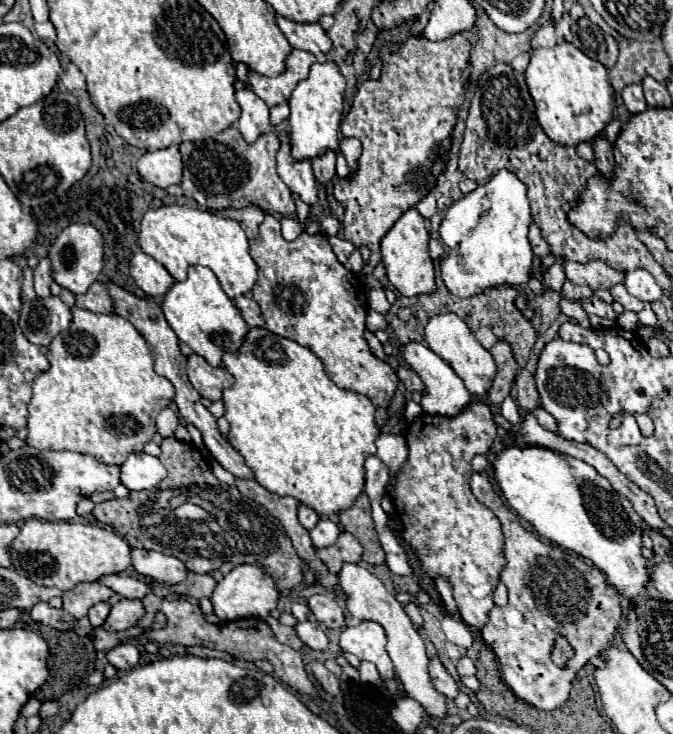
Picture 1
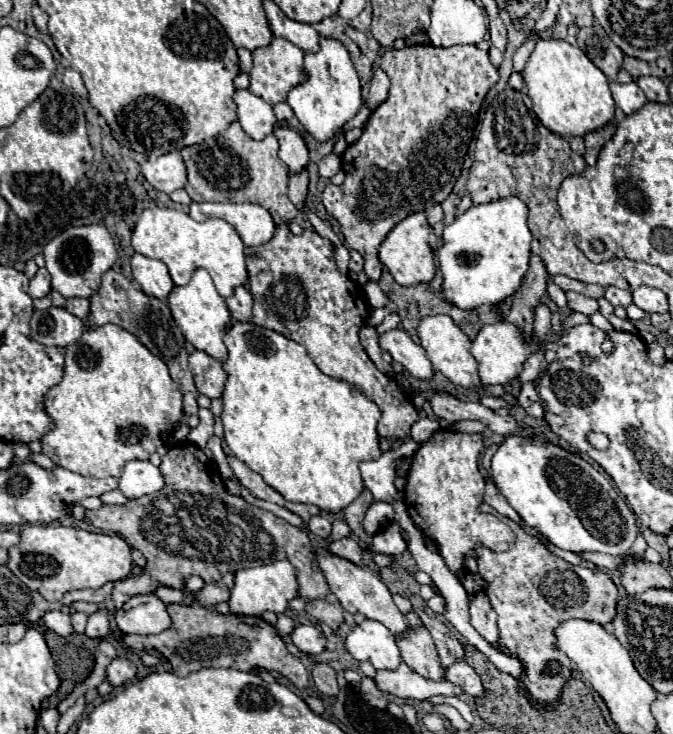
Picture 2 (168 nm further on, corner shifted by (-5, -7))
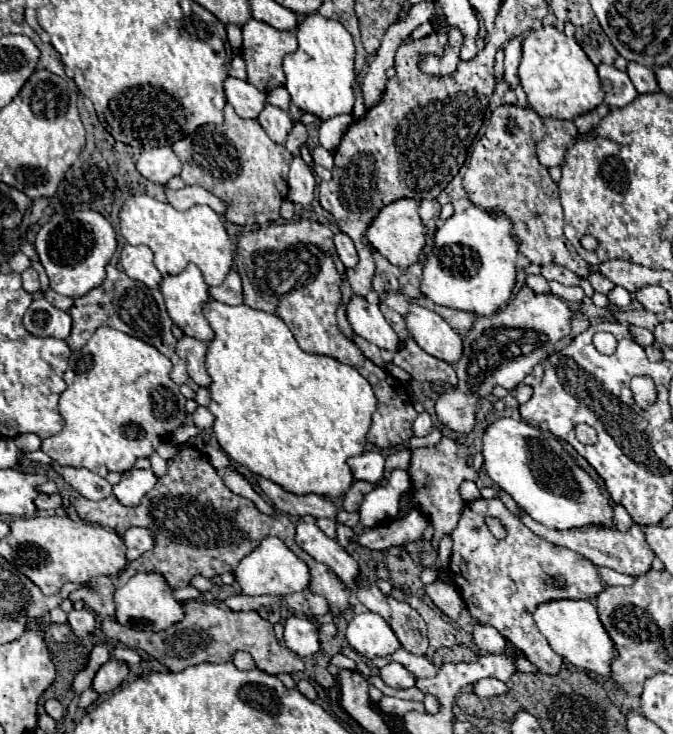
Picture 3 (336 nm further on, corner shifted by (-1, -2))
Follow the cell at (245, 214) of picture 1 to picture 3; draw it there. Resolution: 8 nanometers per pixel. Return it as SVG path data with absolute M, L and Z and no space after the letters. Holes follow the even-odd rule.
M184 187L180 191L170 191L166 189L166 197L168 197L168 203L178 209L178 211L188 211L190 207L194 205L208 205L212 207L220 217L226 217L226 209L228 209L228 203L208 191L204 191L202 187Z

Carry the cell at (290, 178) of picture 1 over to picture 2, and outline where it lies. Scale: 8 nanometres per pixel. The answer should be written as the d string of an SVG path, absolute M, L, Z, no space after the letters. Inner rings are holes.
M276 124L274 136L280 142L280 158L288 164L290 174L300 172L302 168L308 166L308 162L310 162L308 148L296 130L292 130L286 124Z

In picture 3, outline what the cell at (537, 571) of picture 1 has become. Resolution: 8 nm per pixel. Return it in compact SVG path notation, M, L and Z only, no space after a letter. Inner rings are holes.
M476 499L476 501L468 503L464 507L458 527L452 533L452 539L454 539L454 549L452 549L452 557L450 557L450 573L454 575L454 583L458 585L460 595L464 599L472 619L476 623L488 623L488 625L496 627L504 639L508 639L520 653L524 653L524 657L538 669L538 673L558 673L560 665L562 665L562 657L550 649L548 641L538 631L532 615L538 605L548 603L548 601L560 601L560 599L592 601L594 597L598 597L604 591L604 583L598 575L596 565L592 561L584 559L582 555L576 555L576 551L552 545L552 543L540 539L538 535L534 535L518 517L514 517L504 507L504 503L500 499ZM486 515L494 515L502 521L502 525L508 531L506 539L502 539L502 541L494 539L494 535L488 531L486 523L484 523Z

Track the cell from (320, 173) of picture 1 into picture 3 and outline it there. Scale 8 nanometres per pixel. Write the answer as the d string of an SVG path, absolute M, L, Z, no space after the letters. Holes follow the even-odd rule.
M316 147L314 153L312 153L312 159L314 159L314 163L318 163L318 165L322 165L326 169L332 169L332 165L334 165L332 153L328 149L324 149L324 147Z

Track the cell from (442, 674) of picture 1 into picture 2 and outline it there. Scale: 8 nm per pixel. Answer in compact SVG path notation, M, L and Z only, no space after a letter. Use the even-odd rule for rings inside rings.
M424 626L408 628L408 632L402 632L400 636L396 636L396 644L398 644L400 652L402 652L404 662L412 670L422 674L424 678L442 680L444 668L440 666L438 652L434 648L432 636Z

